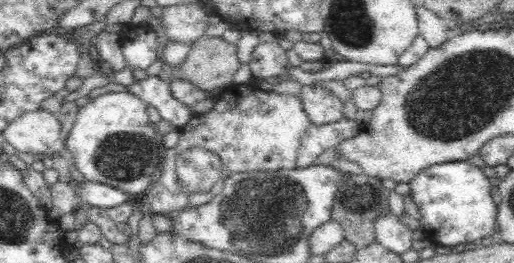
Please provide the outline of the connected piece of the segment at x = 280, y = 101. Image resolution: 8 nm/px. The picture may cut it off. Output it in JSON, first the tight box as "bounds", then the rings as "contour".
{"bounds":[145,82,313,215],"contour":[[[251,82],[251,86],[247,86],[247,83],[244,84],[238,84],[235,88],[233,88],[233,92],[225,92],[225,91],[219,91],[217,92],[216,96],[216,103],[213,107],[213,109],[209,110],[209,112],[204,114],[196,114],[185,126],[182,126],[179,128],[180,131],[180,137],[178,143],[170,149],[167,149],[165,152],[165,158],[161,159],[161,176],[159,176],[158,182],[155,182],[147,187],[147,190],[145,190],[145,198],[147,198],[147,203],[149,204],[150,208],[149,210],[152,212],[152,214],[161,214],[165,215],[167,212],[181,212],[182,209],[189,208],[191,206],[199,206],[202,205],[204,202],[209,202],[211,198],[204,197],[202,195],[192,195],[192,194],[185,194],[184,192],[181,192],[181,189],[179,188],[179,185],[177,184],[177,177],[176,177],[176,158],[184,151],[189,150],[191,147],[199,146],[201,148],[205,148],[207,150],[210,150],[211,152],[214,152],[215,154],[218,154],[220,156],[220,159],[222,160],[222,172],[221,172],[221,178],[225,179],[227,176],[231,176],[233,173],[237,172],[255,172],[255,171],[261,171],[261,172],[267,172],[267,171],[276,171],[279,169],[292,169],[296,167],[296,160],[298,157],[298,150],[302,141],[302,138],[304,134],[313,126],[312,122],[309,120],[309,117],[306,115],[306,112],[303,108],[303,103],[300,98],[292,97],[292,96],[283,96],[281,93],[277,93],[275,91],[265,91],[265,90],[259,90],[259,88],[253,88],[253,83]]]}

